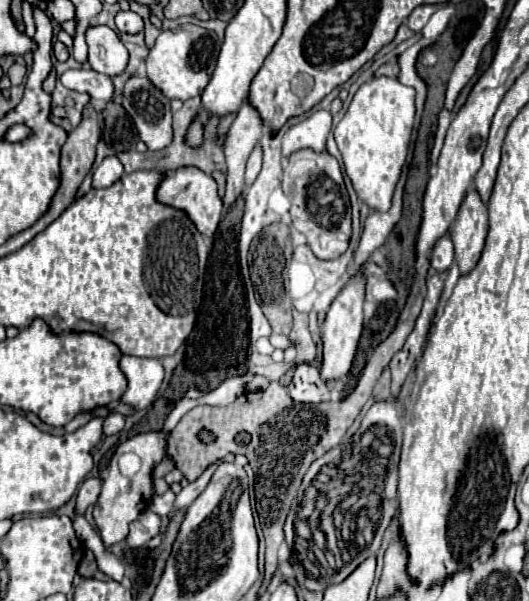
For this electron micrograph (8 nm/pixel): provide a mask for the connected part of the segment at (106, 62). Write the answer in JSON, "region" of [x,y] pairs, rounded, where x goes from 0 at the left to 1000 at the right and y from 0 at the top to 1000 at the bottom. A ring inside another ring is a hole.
{"region":[[[168,45],[164,48],[164,75],[168,75],[168,105],[180,118],[198,125],[229,125],[244,105],[244,85],[229,72],[225,58],[198,45]]]}

